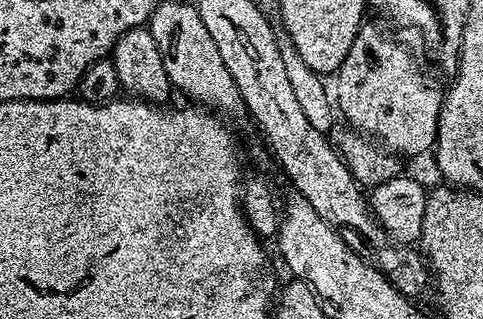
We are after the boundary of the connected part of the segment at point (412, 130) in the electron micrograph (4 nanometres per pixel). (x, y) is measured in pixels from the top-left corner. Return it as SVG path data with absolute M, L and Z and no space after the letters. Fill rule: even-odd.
M361 24L344 62L335 74L334 97L349 126L369 139L375 139L388 152L416 157L436 143L440 108L444 102L442 85L420 70L418 62L404 45L384 41L376 25Z

